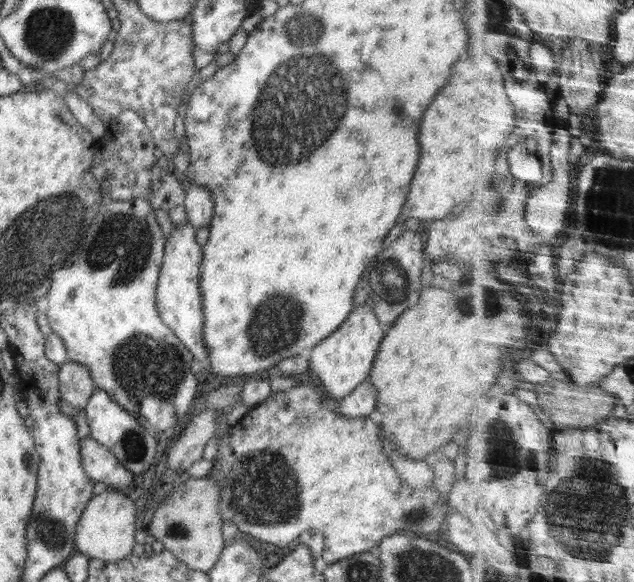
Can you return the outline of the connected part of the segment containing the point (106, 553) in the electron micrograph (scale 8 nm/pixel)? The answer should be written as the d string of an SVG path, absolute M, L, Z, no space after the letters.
M107 489L103 493L93 495L84 506L76 526L76 551L89 558L112 562L123 560L132 553L135 533L137 508L134 501L119 489Z

